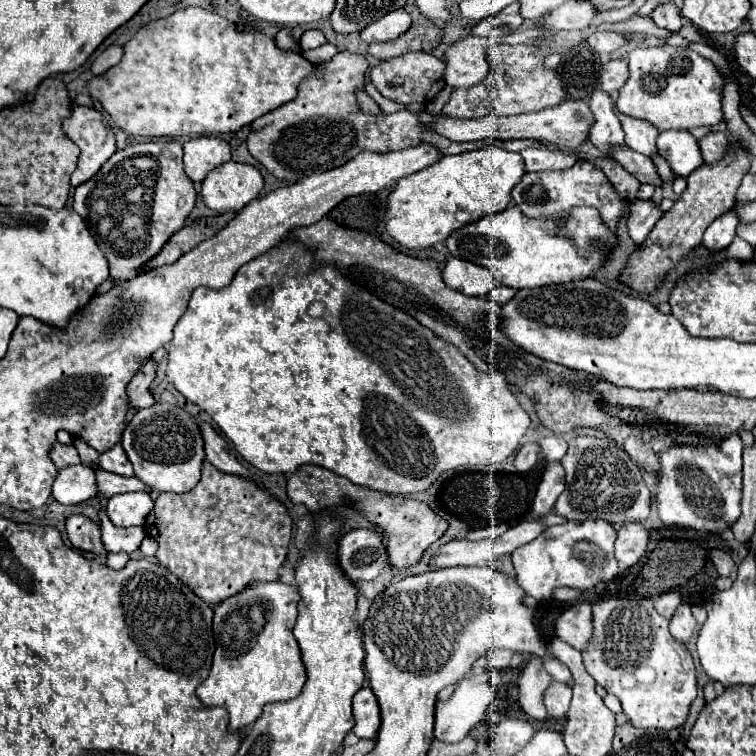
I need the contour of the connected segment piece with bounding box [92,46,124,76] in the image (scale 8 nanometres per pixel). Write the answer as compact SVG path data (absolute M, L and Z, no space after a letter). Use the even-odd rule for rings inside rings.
M110 46L110 48L106 48L106 50L94 60L92 72L94 72L96 76L98 76L98 74L104 74L108 68L112 68L114 64L118 64L118 62L122 60L122 54L124 54L122 46Z

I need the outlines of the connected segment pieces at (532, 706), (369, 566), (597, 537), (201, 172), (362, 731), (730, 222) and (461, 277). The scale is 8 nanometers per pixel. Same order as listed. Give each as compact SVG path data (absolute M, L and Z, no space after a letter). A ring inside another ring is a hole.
M532 656L520 676L520 706L532 720L544 720L542 694L548 688L550 676L542 668L542 658Z
M356 528L338 540L336 562L352 582L378 578L386 560L386 546L374 530Z
M570 520L560 526L550 526L536 540L512 552L516 580L522 586L522 590L536 600L548 600L552 596L552 590L558 586L590 590L602 582L610 582L618 576L614 540L616 528L606 520Z
M202 136L184 142L184 172L192 182L202 182L208 172L230 160L230 144L220 138Z
M370 688L358 690L352 700L352 708L354 708L354 720L356 720L354 734L358 738L376 740L376 734L380 728L380 706L374 692Z
M734 210L722 214L720 218L716 218L704 232L704 240L702 244L708 250L722 250L726 248L734 236L736 236L736 226L738 226L738 216Z
M450 258L442 276L450 288L468 296L486 296L494 286L494 276L488 268L460 258Z

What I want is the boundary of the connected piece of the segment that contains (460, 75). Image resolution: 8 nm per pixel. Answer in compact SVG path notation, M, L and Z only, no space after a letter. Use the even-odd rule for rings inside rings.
M466 36L456 40L442 56L446 64L444 70L446 84L452 88L462 88L482 82L490 68L486 62L486 50L494 42L496 40L478 36Z

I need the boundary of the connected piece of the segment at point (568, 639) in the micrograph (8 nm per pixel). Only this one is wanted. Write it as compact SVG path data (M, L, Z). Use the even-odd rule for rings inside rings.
M576 604L556 620L556 636L576 650L584 650L592 638L592 606Z

